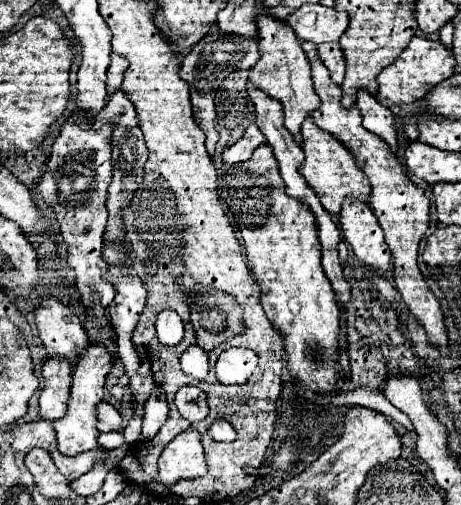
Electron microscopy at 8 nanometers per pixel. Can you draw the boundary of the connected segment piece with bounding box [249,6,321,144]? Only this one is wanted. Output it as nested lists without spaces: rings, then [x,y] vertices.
[[[259,6],[257,8],[257,28],[259,28],[259,54],[261,58],[257,64],[249,70],[249,84],[255,88],[267,92],[267,96],[279,100],[283,104],[285,114],[285,128],[293,134],[297,144],[303,144],[301,138],[301,124],[303,120],[321,106],[319,96],[313,90],[313,78],[311,78],[311,64],[307,60],[305,50],[301,48],[301,40],[295,36],[293,28],[277,20],[267,12],[269,8]]]

